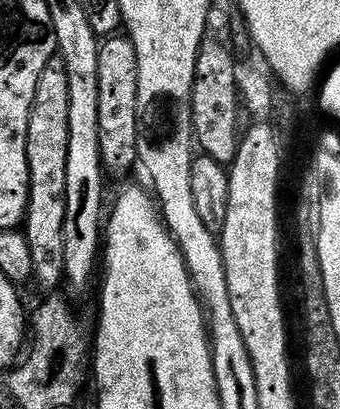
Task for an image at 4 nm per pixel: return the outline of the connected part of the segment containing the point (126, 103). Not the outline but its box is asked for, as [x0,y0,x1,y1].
[96,34,138,173]

